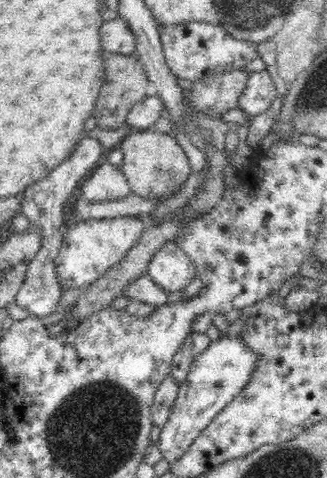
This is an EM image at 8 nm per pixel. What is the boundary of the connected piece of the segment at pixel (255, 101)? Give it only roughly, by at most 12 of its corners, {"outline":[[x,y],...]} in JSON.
{"outline":[[253,72],[238,108],[253,118],[276,97],[269,72]]}

